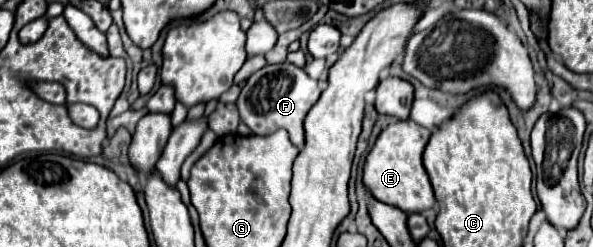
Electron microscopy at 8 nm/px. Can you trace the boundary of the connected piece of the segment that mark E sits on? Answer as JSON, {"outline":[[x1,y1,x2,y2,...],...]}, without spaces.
{"outline":[[396,120,380,132,364,164,364,184,368,186,368,190,376,200,392,204,404,210,406,214,424,212,436,204,428,174,422,166,422,152,428,140,430,140,430,130,418,126,412,120]]}

